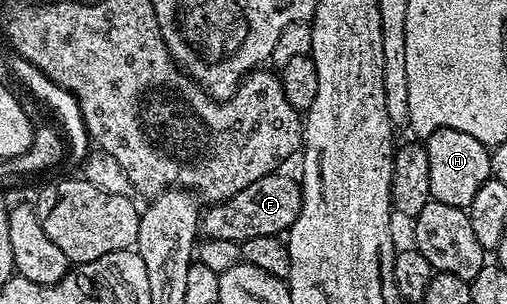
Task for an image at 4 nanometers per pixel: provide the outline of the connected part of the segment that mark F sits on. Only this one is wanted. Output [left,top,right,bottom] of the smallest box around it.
[199,172,302,241]

